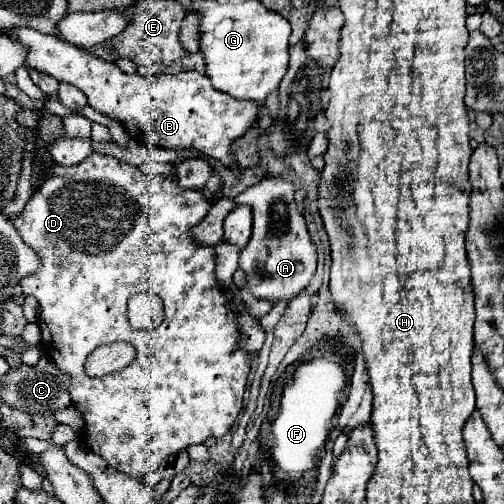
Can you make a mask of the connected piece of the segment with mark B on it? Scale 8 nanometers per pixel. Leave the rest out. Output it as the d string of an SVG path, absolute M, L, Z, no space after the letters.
M27 27L13 29L13 33L29 49L27 67L35 67L37 71L45 71L59 81L79 87L87 95L89 105L123 123L133 141L163 149L197 149L221 161L233 173L241 173L235 155L231 153L231 143L243 137L259 119L257 103L239 101L215 91L209 79L197 71L183 71L159 79L149 79L139 73L127 75L115 63L97 59L53 35L43 35Z

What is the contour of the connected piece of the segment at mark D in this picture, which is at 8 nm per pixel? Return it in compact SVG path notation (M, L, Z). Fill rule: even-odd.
M93 153L85 161L81 161L79 165L73 165L73 167L61 167L53 161L53 165L49 167L49 175L45 175L45 179L41 179L41 187L33 189L33 195L27 201L21 217L17 217L13 221L17 231L21 233L21 239L41 259L41 267L33 275L27 275L25 279L21 279L19 285L21 285L23 295L33 295L39 303L39 327L41 327L41 339L43 339L45 353L57 363L57 367L61 371L65 371L71 377L71 385L67 391L71 395L75 409L83 415L83 421L85 421L83 439L89 445L89 449L93 453L101 455L111 467L115 467L121 473L133 475L133 477L145 477L145 475L153 473L165 457L169 457L181 449L187 449L189 445L203 443L209 437L215 437L215 439L223 437L233 427L233 423L237 421L237 417L241 413L245 381L247 381L247 375L251 369L251 355L239 343L237 317L229 309L229 305L227 305L229 301L225 297L225 291L215 277L215 249L197 243L191 235L191 229L197 223L201 223L201 219L205 219L205 215L209 213L209 207L211 207L211 203L203 197L203 193L199 189L179 187L175 173L171 173L171 175L145 175L141 169L127 165L127 163L121 163L119 159ZM141 291L155 291L163 299L165 319L153 331L131 329L131 325L127 321L127 301L131 295L141 293ZM113 341L127 341L127 343L135 345L137 357L125 369L121 369L117 373L109 373L105 377L89 377L85 373L87 357L99 345L107 345Z

